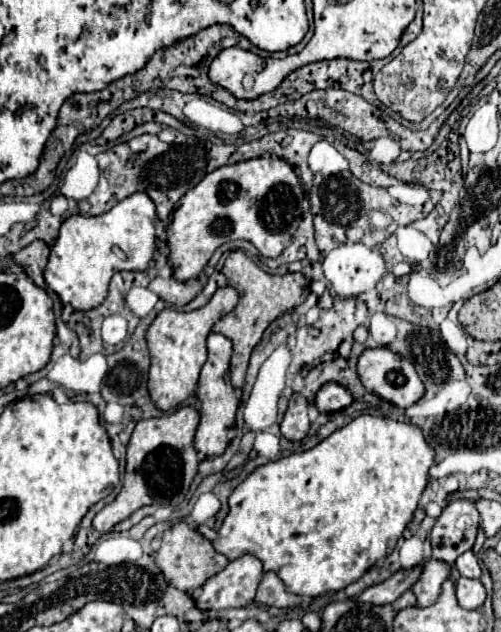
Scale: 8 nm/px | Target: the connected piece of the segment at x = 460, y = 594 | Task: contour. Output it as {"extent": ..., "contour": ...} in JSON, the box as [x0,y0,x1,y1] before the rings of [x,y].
{"extent":[457,577,485,609],"contour":[[[461,577],[457,581],[457,601],[463,609],[479,609],[485,601],[485,587],[479,579]]]}

